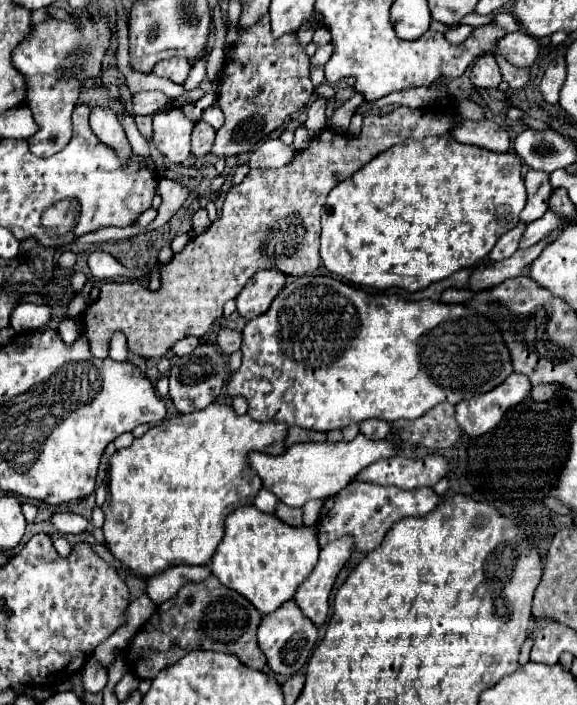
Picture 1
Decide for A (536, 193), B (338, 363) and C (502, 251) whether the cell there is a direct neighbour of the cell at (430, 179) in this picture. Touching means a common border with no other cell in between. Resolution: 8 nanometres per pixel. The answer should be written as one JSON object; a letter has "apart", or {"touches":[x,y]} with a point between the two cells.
{"A":{"touches":[526,195]},"B":{"touches":[360,286]},"C":{"touches":[500,236]}}

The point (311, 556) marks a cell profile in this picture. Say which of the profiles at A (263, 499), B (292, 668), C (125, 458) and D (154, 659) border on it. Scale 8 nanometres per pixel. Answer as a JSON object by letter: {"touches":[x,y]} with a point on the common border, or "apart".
{"A":{"touches":[260,510]},"B":{"touches":[277,607]},"C":{"touches":[223,529]},"D":{"touches":[238,593]}}

